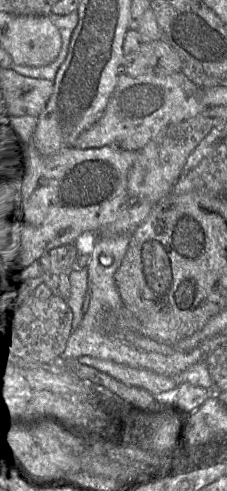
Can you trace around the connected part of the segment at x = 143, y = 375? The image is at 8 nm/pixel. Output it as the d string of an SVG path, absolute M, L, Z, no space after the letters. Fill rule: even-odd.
M80 356L77 360L81 364L109 374L124 384L143 388L152 395L158 395L179 386L179 375L161 375L147 369L133 368L111 360L102 360L91 356Z

